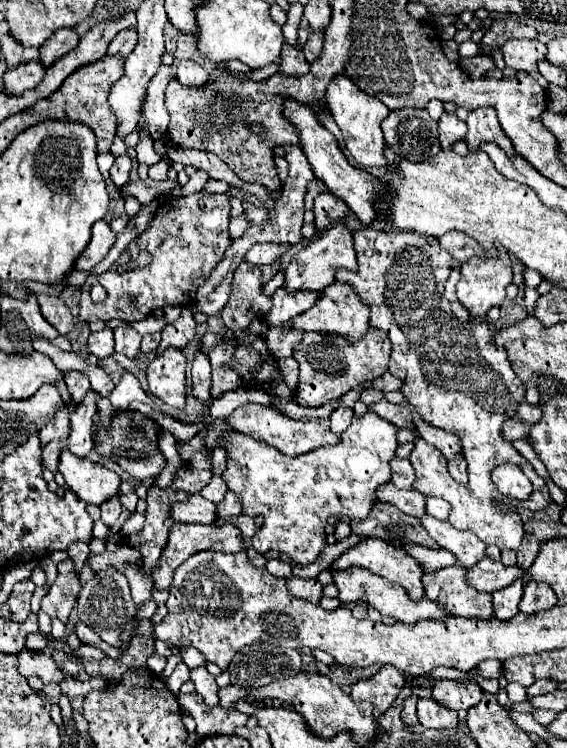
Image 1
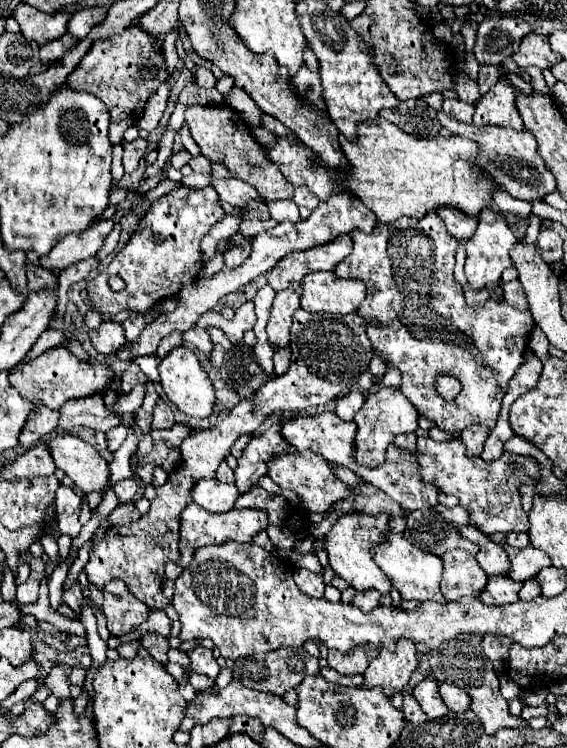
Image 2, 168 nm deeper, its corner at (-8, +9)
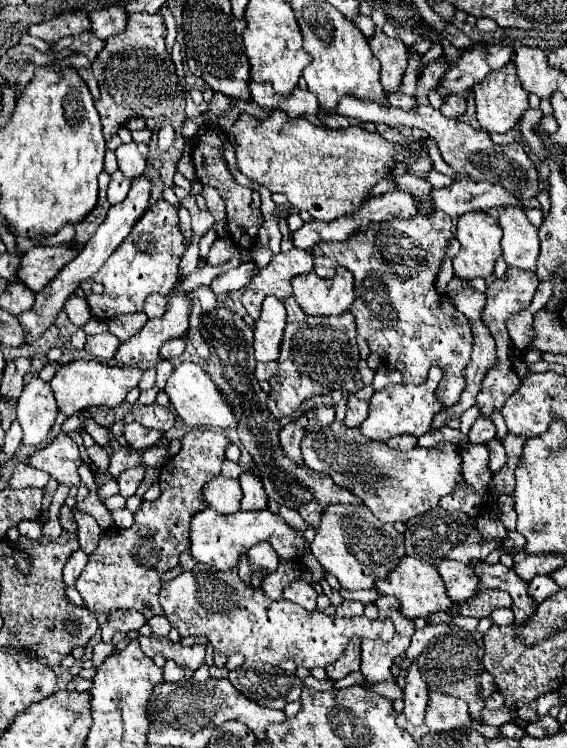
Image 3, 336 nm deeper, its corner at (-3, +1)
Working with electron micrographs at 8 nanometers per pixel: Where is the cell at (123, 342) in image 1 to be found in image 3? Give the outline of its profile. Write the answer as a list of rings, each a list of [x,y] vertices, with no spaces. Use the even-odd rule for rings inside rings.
[[[135,312],[135,314],[127,314],[127,316],[117,316],[115,320],[109,320],[107,326],[123,342],[123,340],[131,338],[133,334],[137,334],[145,326],[147,320],[149,318],[143,312]]]

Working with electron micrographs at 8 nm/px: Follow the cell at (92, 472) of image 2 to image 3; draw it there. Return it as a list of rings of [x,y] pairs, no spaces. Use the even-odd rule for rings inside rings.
[[[59,434],[49,446],[35,450],[29,456],[29,464],[53,476],[59,484],[79,486],[77,466],[81,464],[81,456],[77,444],[67,434]]]

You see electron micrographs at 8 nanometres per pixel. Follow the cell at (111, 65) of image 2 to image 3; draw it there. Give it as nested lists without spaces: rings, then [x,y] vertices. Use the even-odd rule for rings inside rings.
[[[131,14],[127,32],[107,38],[105,48],[93,60],[93,74],[99,80],[101,90],[95,108],[101,116],[105,140],[111,140],[129,118],[141,116],[149,120],[171,110],[179,78],[171,54],[167,54],[165,48],[165,34],[167,30],[161,14]]]

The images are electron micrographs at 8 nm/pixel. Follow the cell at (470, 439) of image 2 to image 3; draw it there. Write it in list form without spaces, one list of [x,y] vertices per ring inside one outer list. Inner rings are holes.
[[[479,416],[467,436],[469,436],[471,444],[483,444],[483,442],[487,442],[487,440],[497,436],[497,428],[495,428],[495,424],[491,420]]]

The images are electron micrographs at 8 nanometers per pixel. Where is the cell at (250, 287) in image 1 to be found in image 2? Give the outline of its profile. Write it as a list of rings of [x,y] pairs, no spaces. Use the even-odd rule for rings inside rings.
[[[244,240],[240,246],[230,248],[230,250],[226,252],[226,256],[224,256],[226,268],[238,268],[238,266],[248,258],[250,252],[252,252],[252,244],[250,244],[250,240]]]

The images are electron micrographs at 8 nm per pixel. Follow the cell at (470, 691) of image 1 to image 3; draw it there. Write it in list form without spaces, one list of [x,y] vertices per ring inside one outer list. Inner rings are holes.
[[[431,692],[425,724],[429,726],[431,732],[451,732],[471,724],[471,716],[463,700],[449,694],[441,694],[441,692]]]

